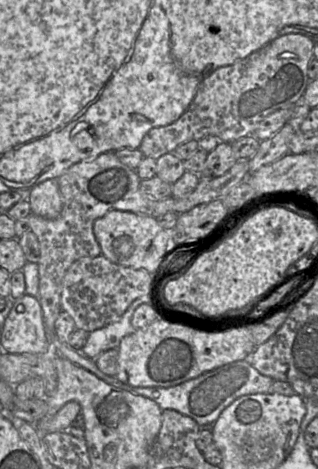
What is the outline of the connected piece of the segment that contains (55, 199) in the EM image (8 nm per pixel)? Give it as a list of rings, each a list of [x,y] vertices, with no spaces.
[[[57,178],[45,180],[36,184],[25,194],[29,201],[31,212],[37,216],[54,219],[62,209],[62,197]]]

